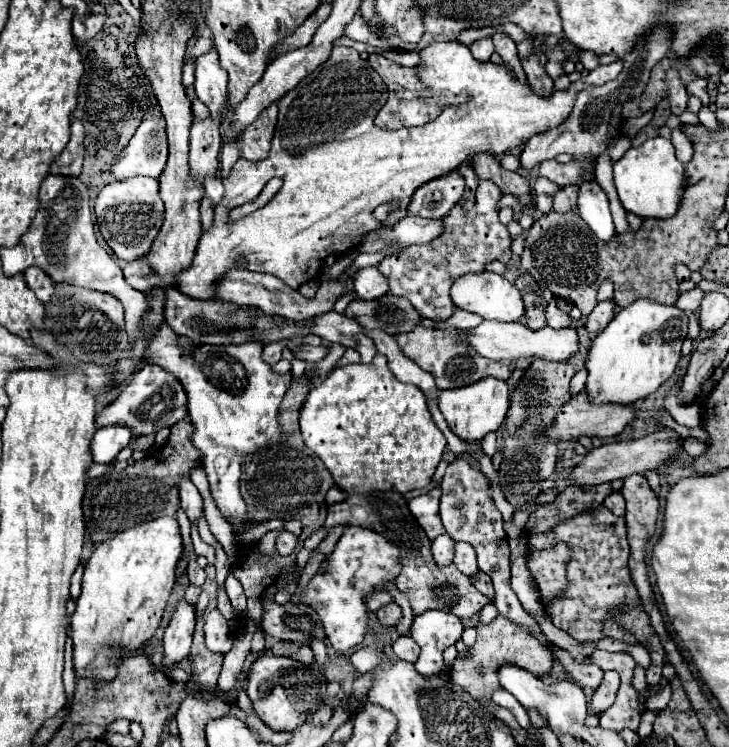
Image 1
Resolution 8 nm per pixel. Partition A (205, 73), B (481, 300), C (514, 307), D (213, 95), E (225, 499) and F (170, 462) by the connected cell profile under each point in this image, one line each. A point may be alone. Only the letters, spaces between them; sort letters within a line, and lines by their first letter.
A D
B C
E
F

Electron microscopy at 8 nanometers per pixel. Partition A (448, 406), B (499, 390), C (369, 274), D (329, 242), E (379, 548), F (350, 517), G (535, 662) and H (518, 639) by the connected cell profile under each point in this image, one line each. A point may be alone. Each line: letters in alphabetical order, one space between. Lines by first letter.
A B
C
D
E
F
G H

